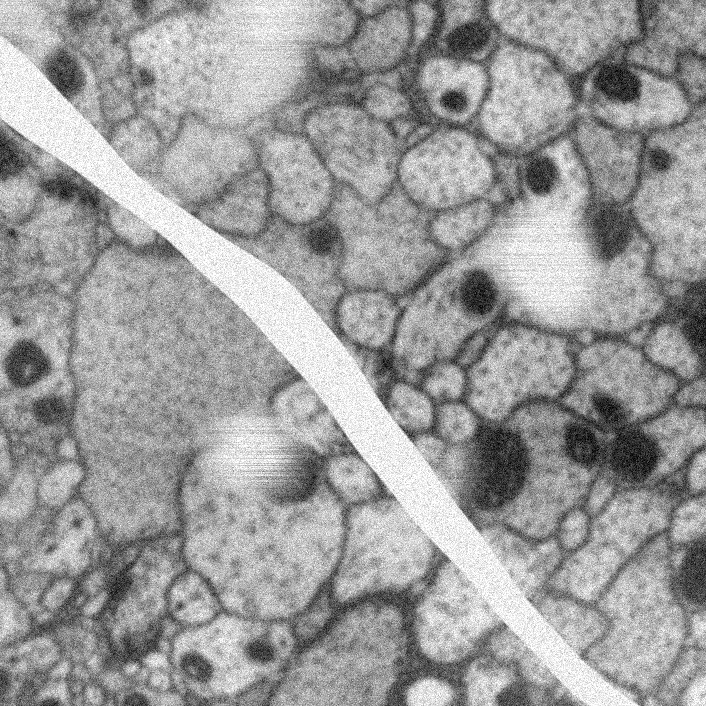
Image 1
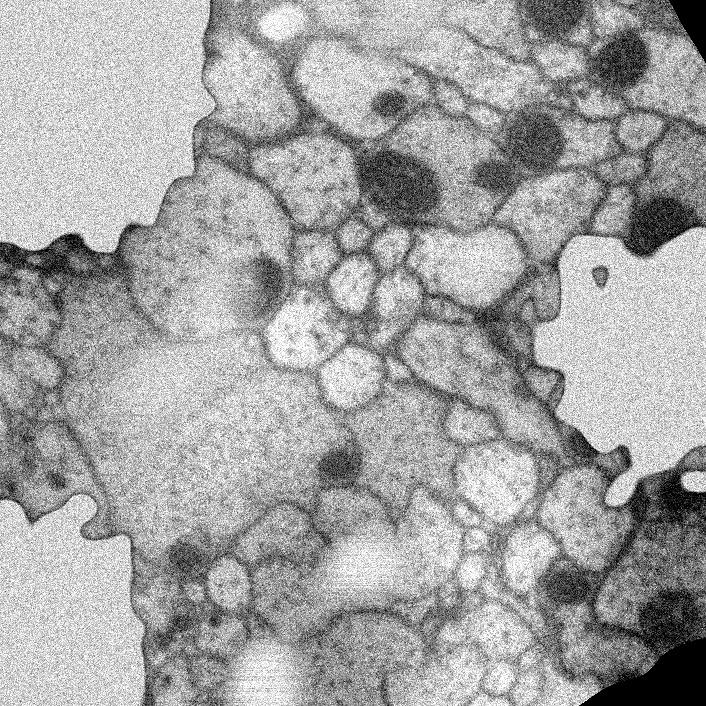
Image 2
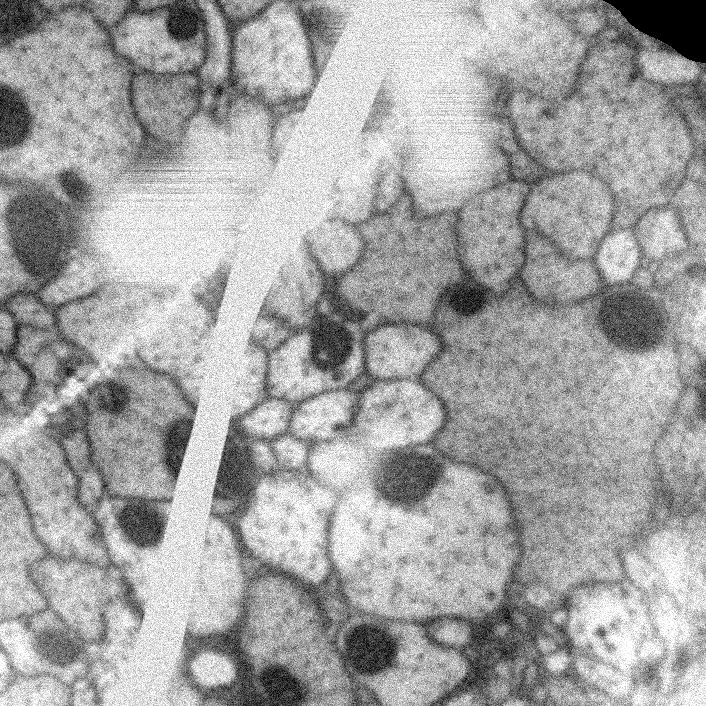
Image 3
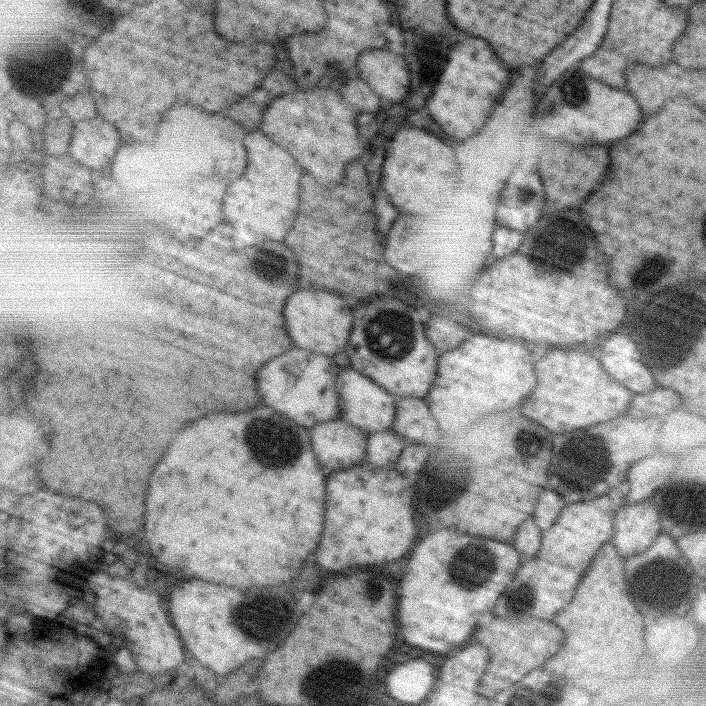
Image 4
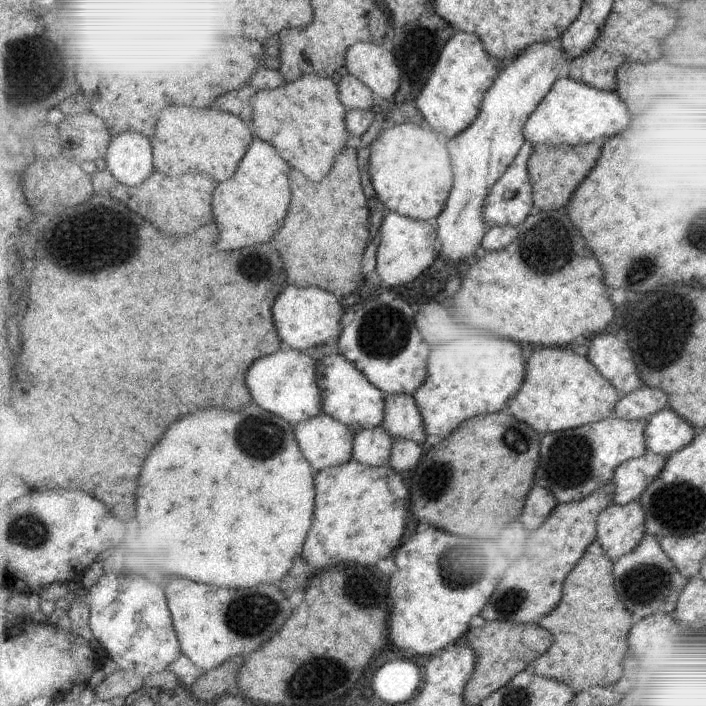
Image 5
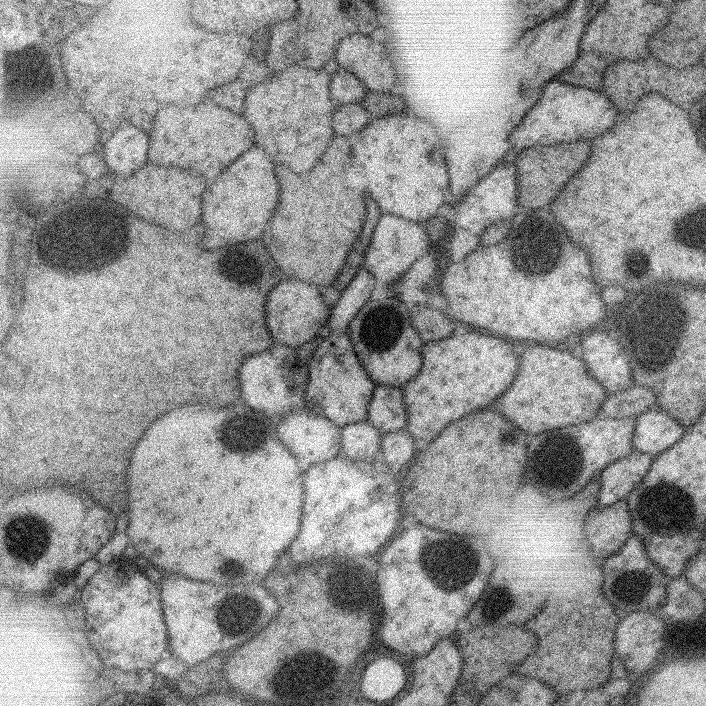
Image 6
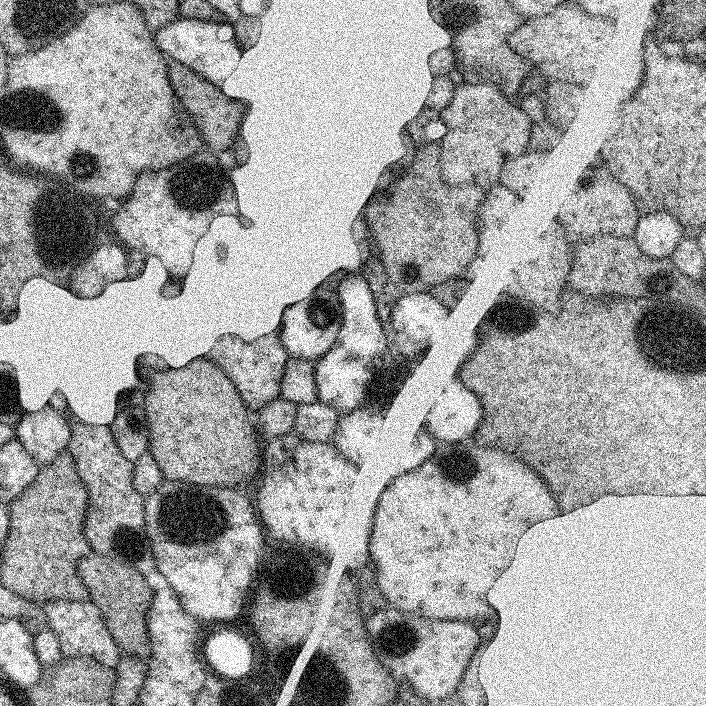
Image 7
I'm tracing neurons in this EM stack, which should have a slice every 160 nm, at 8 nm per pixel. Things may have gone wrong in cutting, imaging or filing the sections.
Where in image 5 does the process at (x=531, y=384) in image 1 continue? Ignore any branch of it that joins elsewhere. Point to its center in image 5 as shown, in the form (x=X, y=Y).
(x=476, y=375)

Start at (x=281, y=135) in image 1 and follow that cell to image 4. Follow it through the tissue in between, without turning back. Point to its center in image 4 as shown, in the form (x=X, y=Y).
(x=264, y=205)

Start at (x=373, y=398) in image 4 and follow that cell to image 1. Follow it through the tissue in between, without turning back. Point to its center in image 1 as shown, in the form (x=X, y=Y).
(x=410, y=406)

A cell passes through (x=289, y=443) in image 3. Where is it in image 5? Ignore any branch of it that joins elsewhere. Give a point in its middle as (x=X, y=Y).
(x=373, y=446)

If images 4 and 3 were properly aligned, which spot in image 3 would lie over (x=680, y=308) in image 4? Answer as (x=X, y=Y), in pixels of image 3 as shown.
(x=46, y=215)

